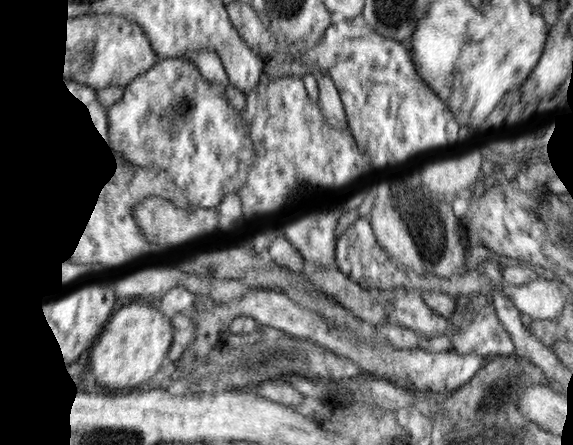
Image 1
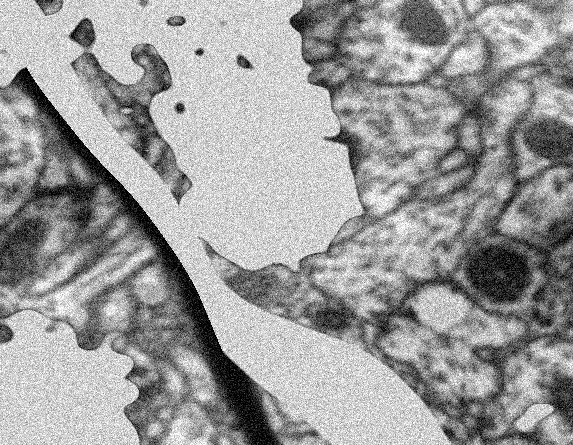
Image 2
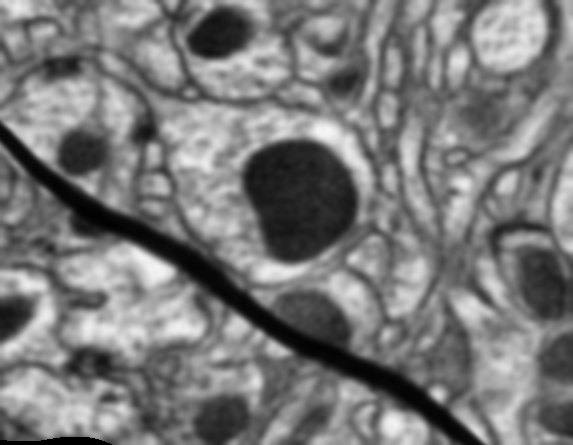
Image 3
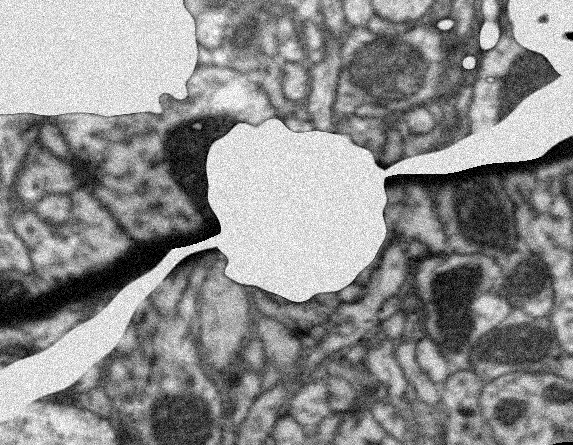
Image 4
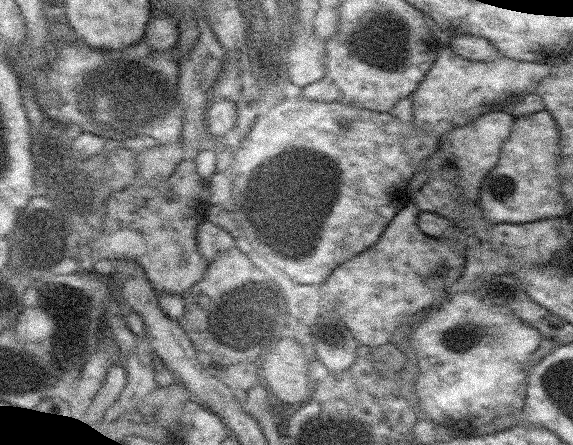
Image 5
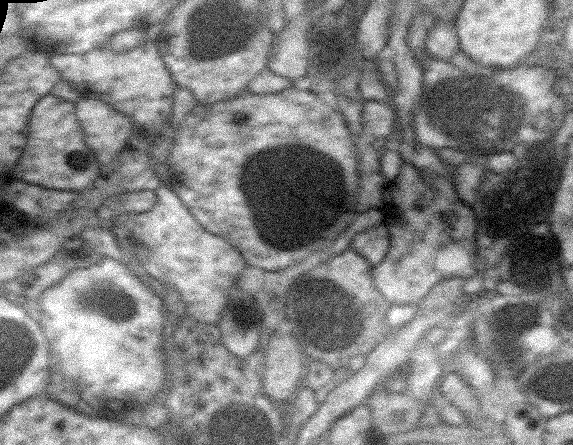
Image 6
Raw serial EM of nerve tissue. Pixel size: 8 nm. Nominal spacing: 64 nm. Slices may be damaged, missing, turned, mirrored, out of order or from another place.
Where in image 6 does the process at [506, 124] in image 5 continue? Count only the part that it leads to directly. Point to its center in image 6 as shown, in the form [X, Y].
[106, 131]

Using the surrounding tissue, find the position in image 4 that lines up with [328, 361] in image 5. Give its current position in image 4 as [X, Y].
[176, 289]

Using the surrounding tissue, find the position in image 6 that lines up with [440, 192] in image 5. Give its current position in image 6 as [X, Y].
[136, 172]

